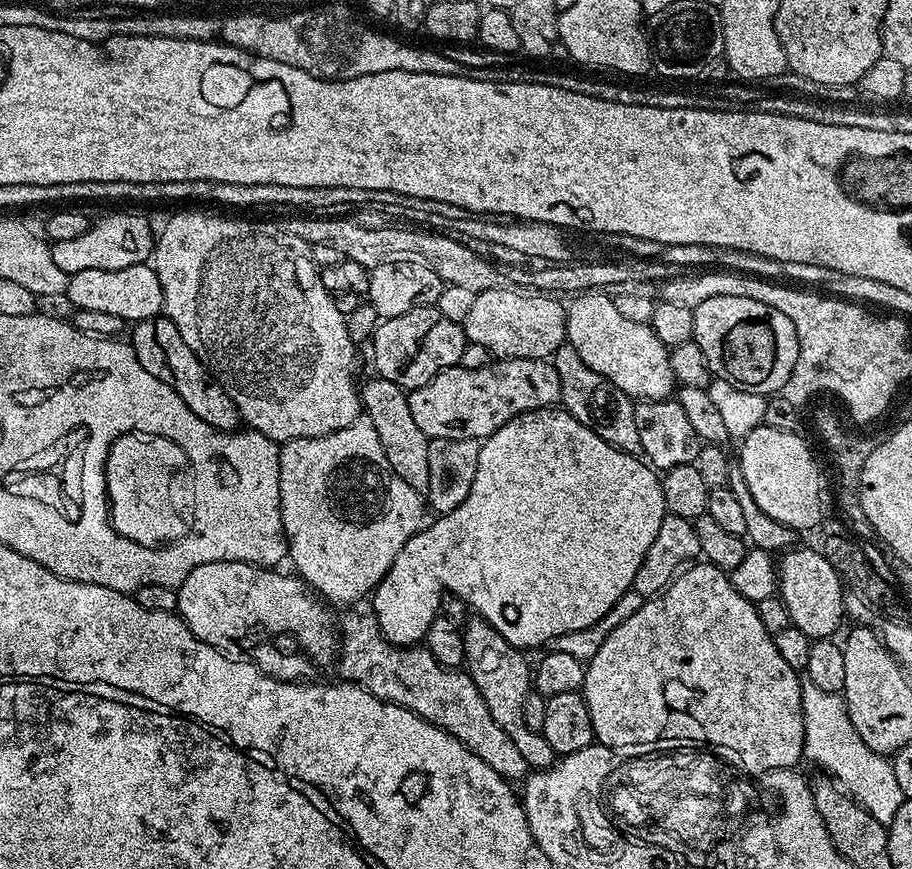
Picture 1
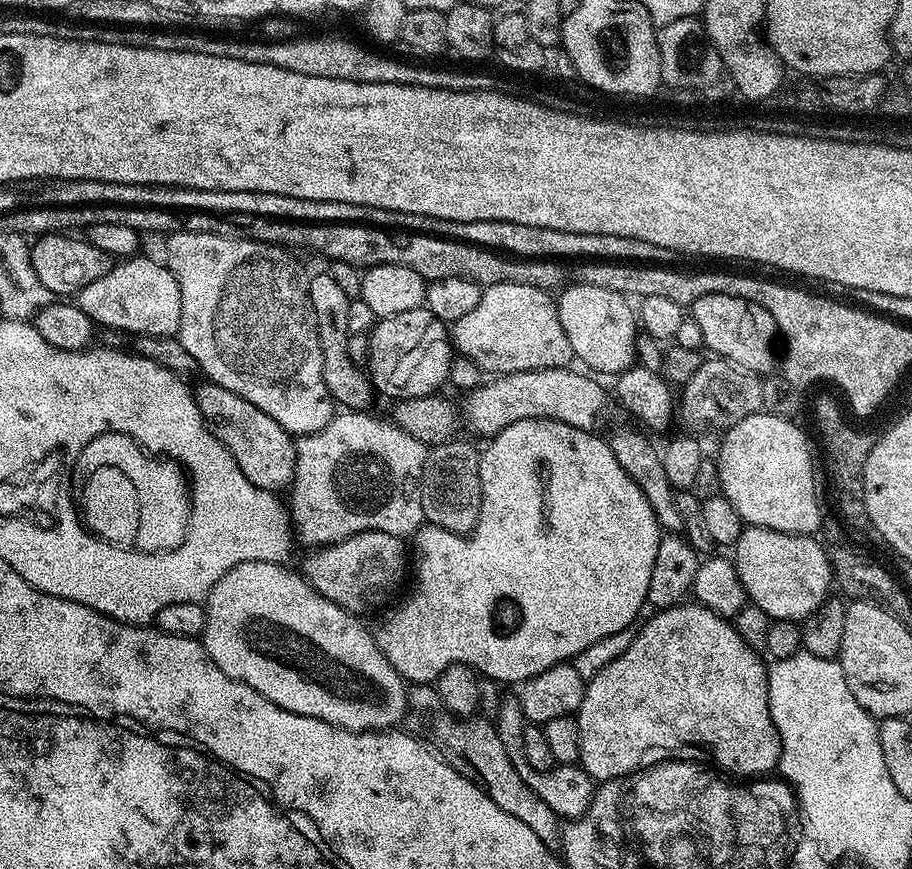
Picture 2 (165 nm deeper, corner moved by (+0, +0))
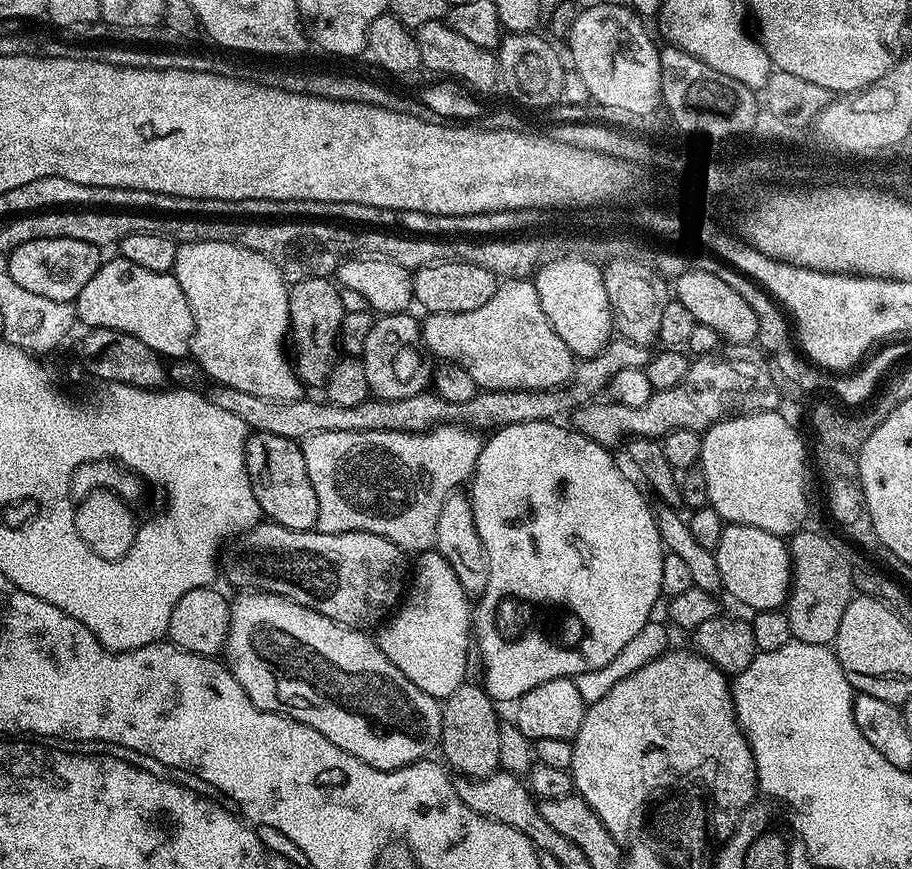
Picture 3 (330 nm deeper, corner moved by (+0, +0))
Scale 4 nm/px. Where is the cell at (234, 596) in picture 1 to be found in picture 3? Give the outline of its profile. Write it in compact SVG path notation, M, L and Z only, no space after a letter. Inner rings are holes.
M244 590L237 596L240 597L237 600L233 599L230 604L226 667L232 673L233 678L242 686L242 690L246 690L250 702L254 702L256 708L261 708L264 712L279 712L281 716L288 716L291 720L297 720L299 724L305 724L318 730L318 734L322 734L322 738L330 738L330 742L334 742L334 746L346 750L346 754L354 754L354 758L358 758L383 772L392 772L395 768L413 764L431 757L432 751L434 753L437 751L440 743L440 731L442 730L441 701L434 699L422 690L418 690L418 686L414 686L414 682L410 682L410 678L406 678L406 674L402 674L402 670L398 670L398 666L394 666L390 662L390 658L386 658L386 654L382 654L375 639L367 631L347 628L345 624L336 624L330 618L326 618L298 602L276 596L272 592Z

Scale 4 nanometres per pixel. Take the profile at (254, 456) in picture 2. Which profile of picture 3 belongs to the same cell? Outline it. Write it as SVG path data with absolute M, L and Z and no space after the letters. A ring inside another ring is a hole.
M252 432L244 447L246 470L254 498L258 498L261 513L271 523L281 524L295 532L310 532L316 527L318 498L314 486L310 486L310 474L306 474L304 449L290 438L278 438L278 434Z

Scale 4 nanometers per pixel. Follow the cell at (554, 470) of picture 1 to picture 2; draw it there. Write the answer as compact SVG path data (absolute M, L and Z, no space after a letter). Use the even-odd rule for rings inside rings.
M530 418L506 426L506 430L487 441L488 449L483 449L480 458L484 497L480 517L471 533L464 535L442 530L429 523L425 523L414 533L416 585L413 586L408 601L393 616L386 617L381 622L380 629L375 629L374 632L376 644L382 650L386 662L394 666L394 670L404 681L413 685L431 685L452 664L465 664L481 677L488 677L500 686L520 686L524 681L542 674L542 670L550 670L550 666L571 661L573 656L582 654L586 646L594 646L594 642L602 642L602 638L610 638L610 634L618 634L618 630L626 630L637 623L636 615L646 608L650 570L654 570L654 558L658 555L662 529L654 510L650 510L650 502L646 502L646 494L642 494L634 478L630 478L630 474L626 474L626 470L618 466L618 458L614 458L611 443L605 437L603 440L602 437L595 436L596 434L586 428L566 426L566 422L546 418Z

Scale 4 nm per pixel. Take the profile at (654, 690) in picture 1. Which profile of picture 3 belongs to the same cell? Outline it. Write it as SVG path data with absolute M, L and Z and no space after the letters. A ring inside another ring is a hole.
M665 650L653 658L648 660L646 666L641 668L633 668L629 676L624 676L622 682L617 684L609 684L606 698L591 701L587 705L584 717L582 718L582 726L578 726L578 734L572 741L572 787L582 797L586 803L594 810L594 814L598 814L598 818L602 818L602 826L606 826L606 830L610 830L610 834L615 840L628 842L633 839L632 831L636 828L636 823L644 816L644 811L648 808L648 803L655 796L660 796L663 792L668 792L671 788L676 788L679 784L701 784L708 791L708 796L712 799L712 812L710 808L710 832L713 837L718 838L717 841L723 842L735 832L741 820L744 818L745 812L753 807L755 796L758 796L758 785L756 783L756 767L754 766L754 758L752 751L748 745L748 739L744 736L744 731L740 728L740 723L736 720L736 707L732 701L732 685L729 677L718 666L714 666L714 662L710 662L701 656L695 650L689 652L671 652Z

